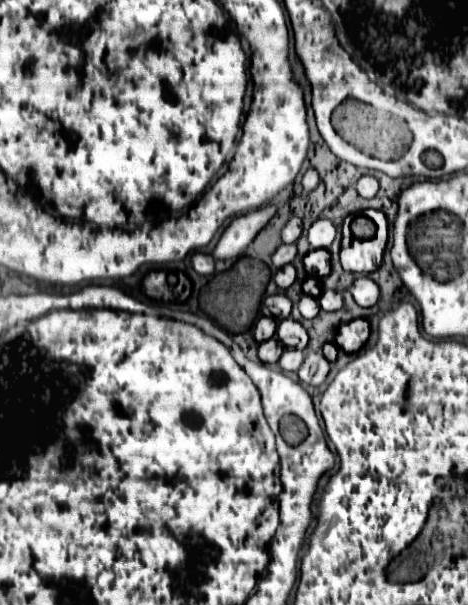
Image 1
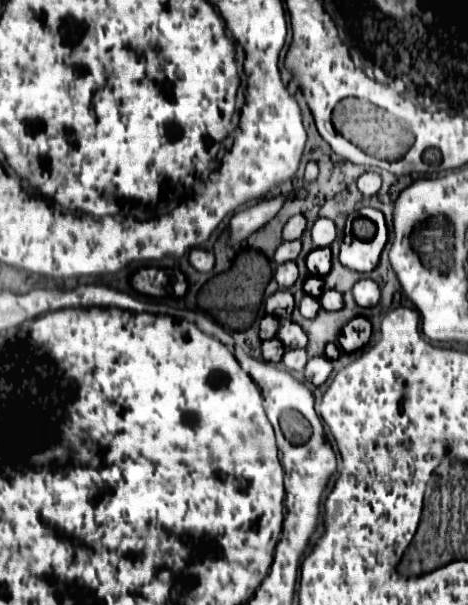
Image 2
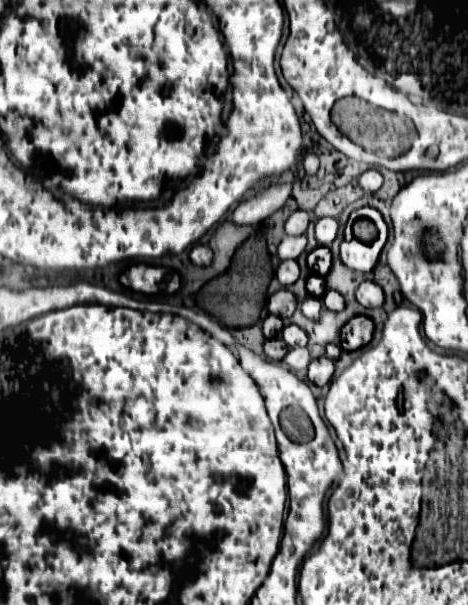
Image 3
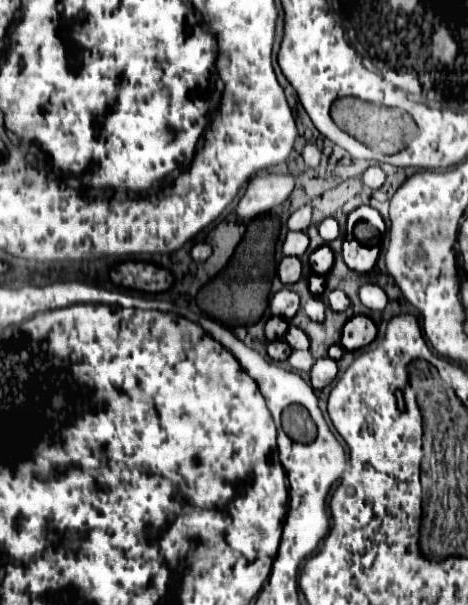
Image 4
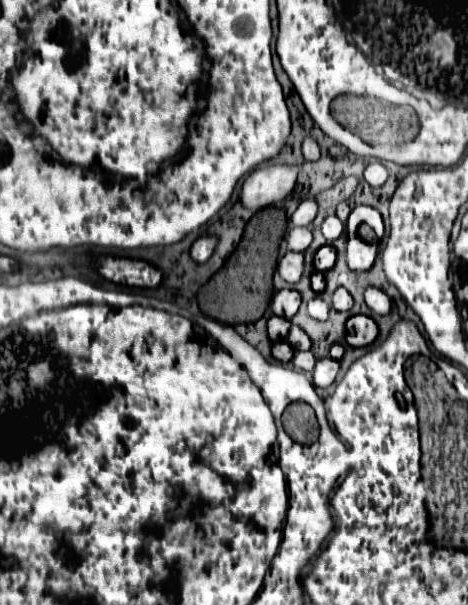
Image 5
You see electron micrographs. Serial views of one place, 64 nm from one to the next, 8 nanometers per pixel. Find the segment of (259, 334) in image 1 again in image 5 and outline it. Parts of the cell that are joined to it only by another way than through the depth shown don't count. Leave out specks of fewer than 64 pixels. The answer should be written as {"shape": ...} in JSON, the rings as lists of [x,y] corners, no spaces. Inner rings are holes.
{"shape":[[[272,316],[272,318],[268,320],[268,336],[270,336],[270,340],[272,340],[272,342],[284,340],[284,338],[288,336],[290,326],[292,326],[290,320],[284,320],[284,318],[280,318],[280,316]]]}

